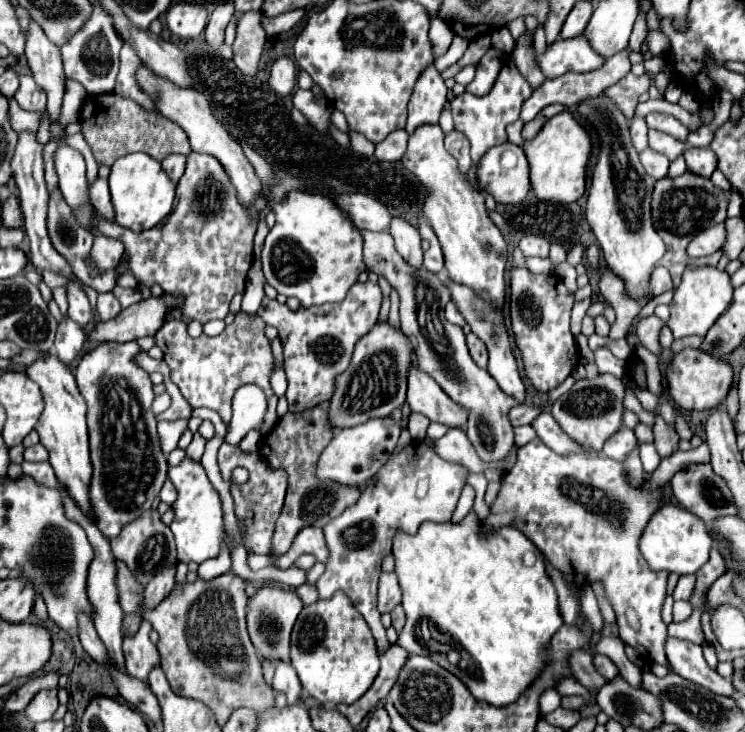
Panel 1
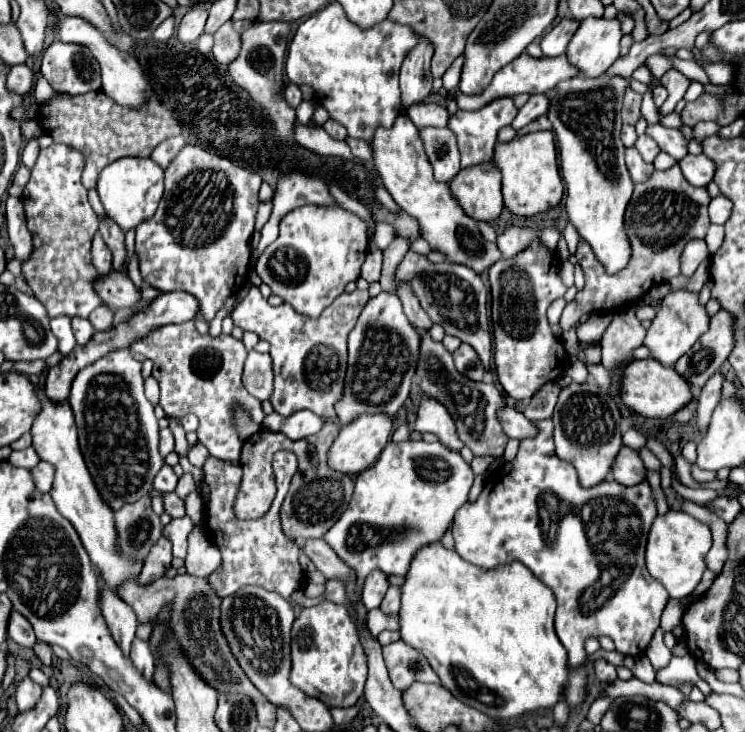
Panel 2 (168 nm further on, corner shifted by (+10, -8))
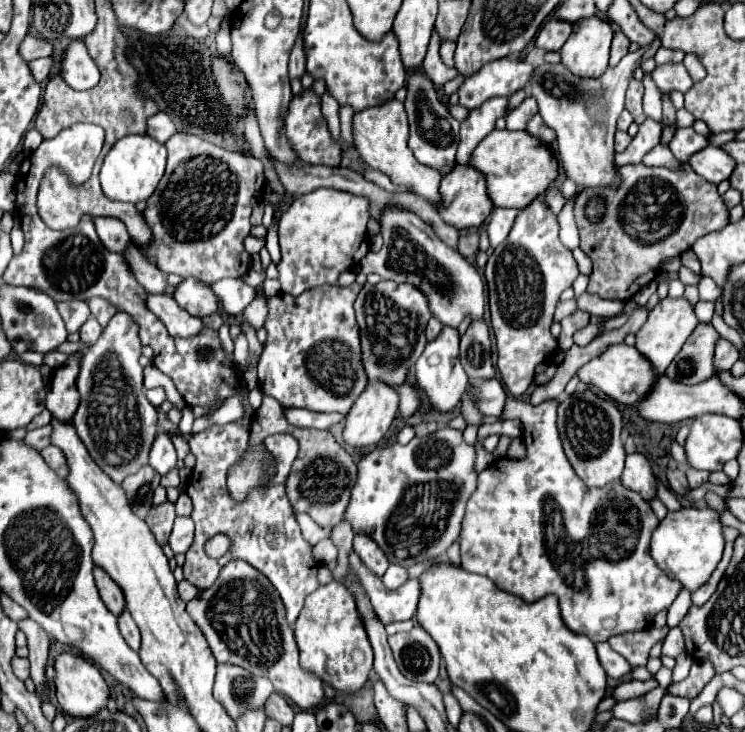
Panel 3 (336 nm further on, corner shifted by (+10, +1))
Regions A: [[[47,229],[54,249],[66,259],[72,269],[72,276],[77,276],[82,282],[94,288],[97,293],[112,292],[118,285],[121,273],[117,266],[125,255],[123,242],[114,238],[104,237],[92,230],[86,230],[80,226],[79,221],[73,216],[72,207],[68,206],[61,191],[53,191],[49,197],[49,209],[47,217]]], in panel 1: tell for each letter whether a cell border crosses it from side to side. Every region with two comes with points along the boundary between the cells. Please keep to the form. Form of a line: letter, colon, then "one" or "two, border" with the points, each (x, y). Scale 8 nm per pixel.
A: two, border (95, 232), (88, 255), (101, 269), (116, 267)

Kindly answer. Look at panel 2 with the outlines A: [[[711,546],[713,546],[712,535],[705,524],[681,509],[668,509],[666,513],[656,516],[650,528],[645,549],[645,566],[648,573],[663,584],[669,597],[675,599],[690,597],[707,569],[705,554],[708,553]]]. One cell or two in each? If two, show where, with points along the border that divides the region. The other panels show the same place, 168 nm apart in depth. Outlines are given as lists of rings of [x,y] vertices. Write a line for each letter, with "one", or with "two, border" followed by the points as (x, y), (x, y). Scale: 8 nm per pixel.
A: one

